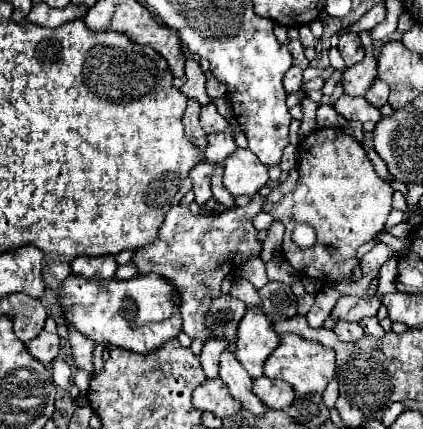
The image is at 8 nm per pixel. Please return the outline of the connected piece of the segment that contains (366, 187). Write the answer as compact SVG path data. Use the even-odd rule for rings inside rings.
M319 128L309 136L302 139L298 153L299 157L299 181L293 193L287 193L277 203L263 203L263 211L271 213L275 221L281 221L285 225L285 241L283 241L283 253L289 265L303 277L319 279L329 285L335 285L343 279L353 281L353 269L359 265L357 259L357 247L371 241L377 233L383 231L385 221L391 211L391 195L393 189L389 183L385 183L373 169L371 161L367 159L363 147L349 135L343 133L343 129ZM297 223L309 223L313 225L317 233L317 245L309 249L301 249L291 241L291 231ZM327 247L333 247L335 253L329 253Z

